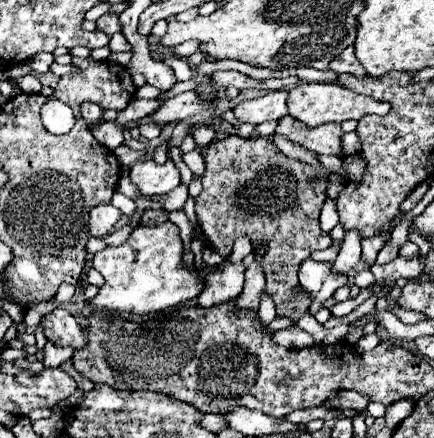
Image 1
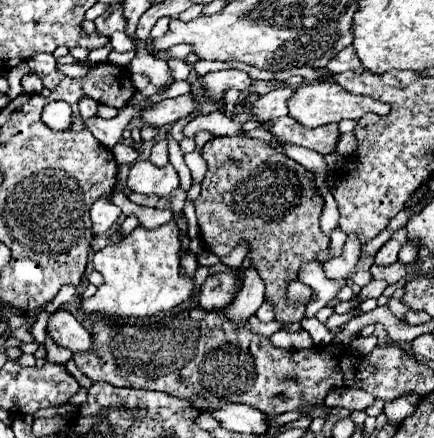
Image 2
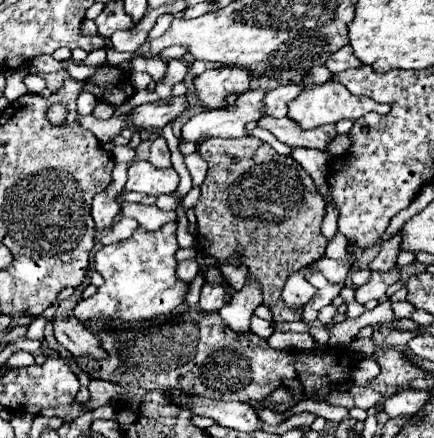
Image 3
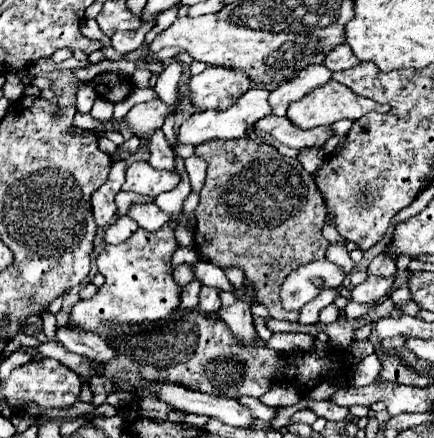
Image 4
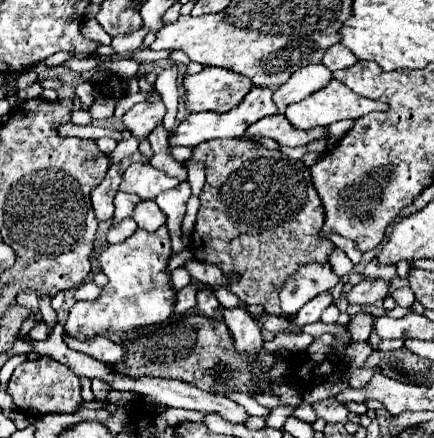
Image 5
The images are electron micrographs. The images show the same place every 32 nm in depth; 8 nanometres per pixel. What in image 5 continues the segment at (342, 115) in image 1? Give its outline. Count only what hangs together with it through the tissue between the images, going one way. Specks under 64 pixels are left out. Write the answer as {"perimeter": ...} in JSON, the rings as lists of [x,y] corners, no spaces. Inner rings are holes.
{"perimeter":[[[330,80],[328,86],[316,90],[314,94],[310,94],[308,98],[300,100],[300,102],[294,102],[286,108],[286,118],[290,120],[290,124],[294,128],[300,128],[300,130],[310,130],[310,128],[316,128],[316,126],[330,126],[338,120],[344,120],[344,118],[350,118],[350,120],[356,120],[372,110],[378,110],[378,112],[386,112],[388,110],[388,104],[382,104],[382,102],[376,102],[376,100],[370,100],[370,98],[364,98],[364,96],[358,96],[356,92],[352,92],[346,84],[340,84],[338,80]]]}

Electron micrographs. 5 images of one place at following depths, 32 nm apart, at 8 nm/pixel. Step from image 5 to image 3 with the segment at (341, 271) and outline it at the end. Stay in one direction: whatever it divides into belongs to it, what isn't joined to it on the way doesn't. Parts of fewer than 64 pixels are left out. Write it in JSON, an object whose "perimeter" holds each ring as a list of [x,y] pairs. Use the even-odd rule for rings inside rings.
{"perimeter":[[[336,232],[326,248],[326,256],[336,258],[336,260],[344,260],[346,258],[346,244],[348,244],[348,238],[344,238],[340,232]]]}

